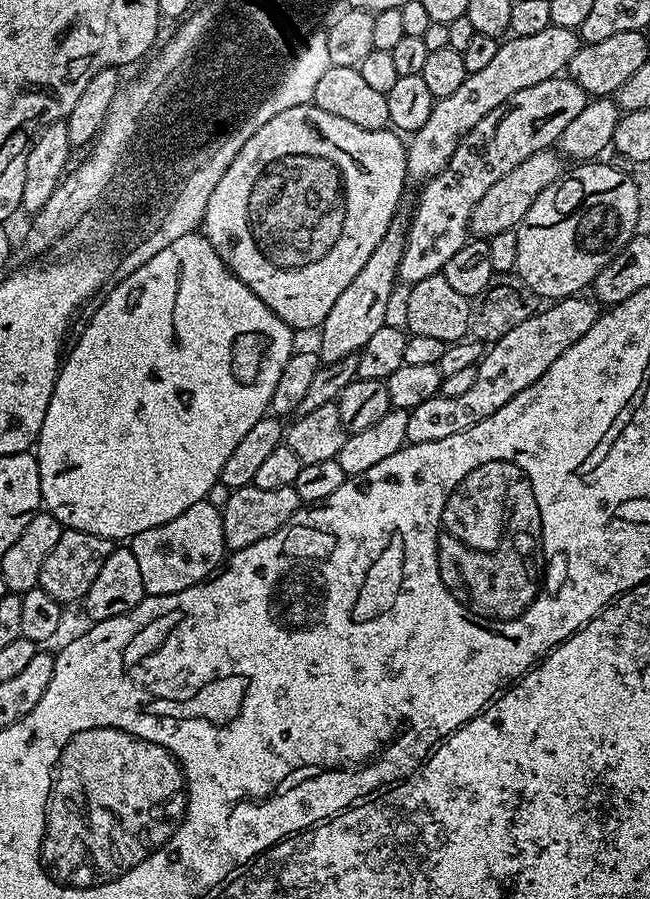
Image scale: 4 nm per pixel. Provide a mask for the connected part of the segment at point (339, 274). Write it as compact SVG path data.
M313 103L294 106L294 110L282 110L282 114L274 114L274 118L270 118L270 122L266 122L266 126L259 128L250 138L250 142L246 142L246 146L242 146L242 150L238 150L238 154L234 158L234 162L230 162L225 176L218 181L214 194L210 194L202 234L210 242L210 246L214 246L214 250L220 255L225 266L243 284L250 286L250 290L254 290L254 294L258 294L258 298L262 298L262 302L266 302L266 306L270 306L270 310L274 310L274 314L278 314L278 318L282 318L282 322L286 322L289 328L316 330L324 323L326 314L330 314L338 294L342 294L342 290L346 290L346 286L350 286L350 282L354 282L354 278L360 273L362 266L366 266L366 258L370 258L370 254L374 254L378 242L382 242L386 230L392 225L393 220L397 219L396 207L400 204L400 195L404 192L407 175L406 144L395 131L388 128L362 130L362 126L354 126L354 122L346 122L346 118L326 114L326 110L316 107Z

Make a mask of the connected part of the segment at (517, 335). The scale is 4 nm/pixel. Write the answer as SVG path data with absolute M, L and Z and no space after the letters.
M587 295L567 296L564 300L549 303L548 308L541 307L526 322L514 326L510 334L502 334L485 351L481 361L476 365L476 377L466 394L457 396L441 396L437 394L426 402L408 412L406 422L407 443L438 442L438 438L450 438L450 434L458 434L502 410L510 398L522 394L526 386L534 386L590 326L600 317L601 309L595 299Z

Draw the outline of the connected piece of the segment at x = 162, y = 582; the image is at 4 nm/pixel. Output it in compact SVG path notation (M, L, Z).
M207 498L199 500L194 502L194 506L190 506L190 510L182 510L178 518L170 518L170 522L162 522L162 526L150 526L150 530L142 530L142 534L133 536L130 547L135 560L138 561L138 567L142 573L142 586L147 595L178 594L190 586L201 584L221 567L226 556L222 511L214 507Z

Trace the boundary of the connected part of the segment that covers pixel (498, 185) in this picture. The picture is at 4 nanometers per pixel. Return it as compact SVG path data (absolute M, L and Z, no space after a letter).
M545 150L538 154L530 154L530 158L526 158L526 162L514 166L514 170L510 170L510 174L498 178L498 182L494 182L494 186L490 186L490 190L486 190L486 194L482 194L482 202L478 202L478 206L474 206L470 225L471 235L476 238L491 238L502 230L515 229L516 225L520 223L520 219L526 214L526 210L530 210L534 198L538 198L538 194L542 194L542 190L546 190L546 186L553 184L565 171L565 168L565 161L559 151Z

